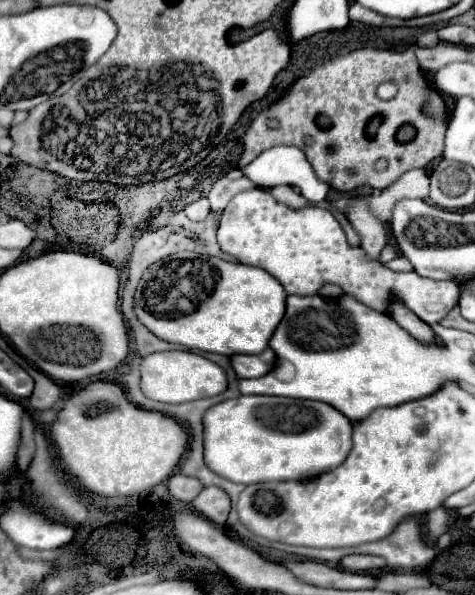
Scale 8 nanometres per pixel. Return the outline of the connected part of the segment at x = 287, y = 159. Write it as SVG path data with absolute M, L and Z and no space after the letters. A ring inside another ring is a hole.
M277 145L277 147L271 147L269 151L263 151L255 161L251 161L249 165L245 165L243 169L243 175L249 177L257 187L261 189L271 189L271 187L277 187L277 185L291 185L291 187L297 187L301 191L301 195L311 201L311 203L319 203L325 199L327 191L329 191L329 185L319 181L309 165L309 161L305 159L303 151L293 147L293 145Z

